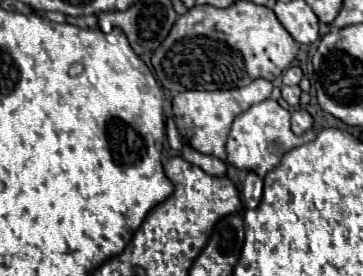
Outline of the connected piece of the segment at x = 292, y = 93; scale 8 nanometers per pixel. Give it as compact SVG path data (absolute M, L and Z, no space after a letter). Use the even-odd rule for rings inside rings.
M282 87L280 89L282 91L282 99L288 103L288 105L292 105L292 107L298 107L298 99L300 99L300 87Z

